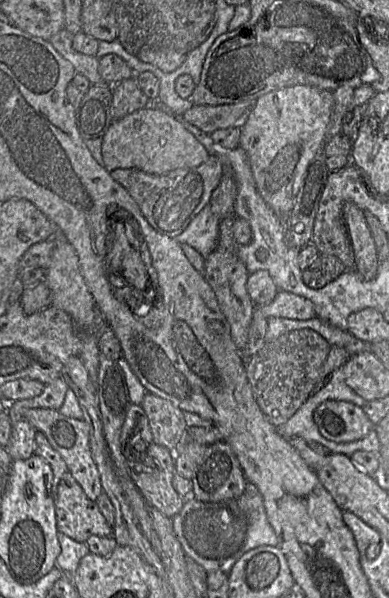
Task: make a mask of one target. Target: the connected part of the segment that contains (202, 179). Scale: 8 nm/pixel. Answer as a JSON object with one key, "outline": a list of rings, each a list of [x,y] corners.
{"outline":[[[213,155],[199,166],[179,168],[165,174],[149,174],[135,168],[118,168],[110,172],[138,204],[148,223],[160,234],[175,238],[206,206],[213,190],[218,186],[225,166]]]}

